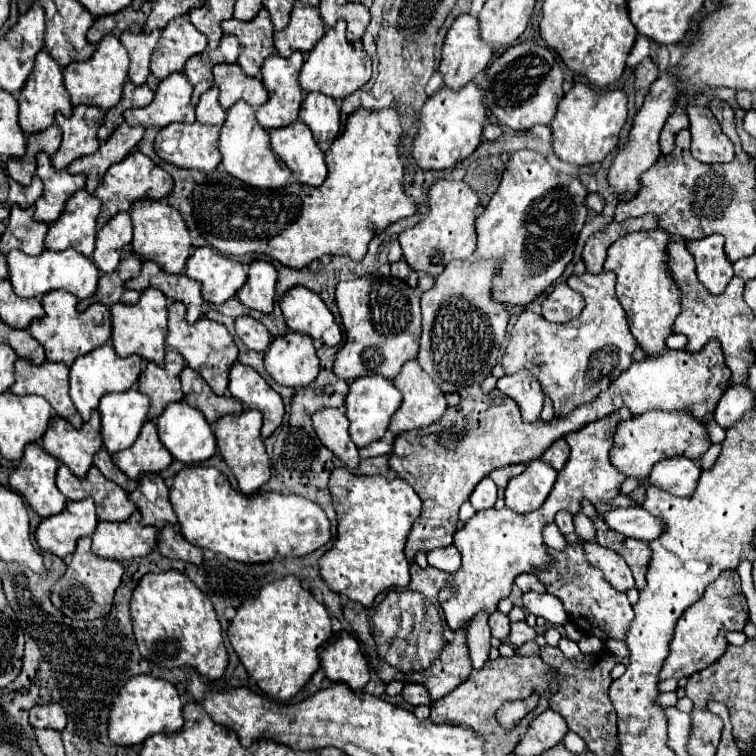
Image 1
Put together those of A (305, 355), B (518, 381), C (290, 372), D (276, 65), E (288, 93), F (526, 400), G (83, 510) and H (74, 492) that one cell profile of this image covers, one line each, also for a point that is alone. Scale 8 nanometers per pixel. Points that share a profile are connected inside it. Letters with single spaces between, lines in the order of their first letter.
A C
B F
D E
G
H

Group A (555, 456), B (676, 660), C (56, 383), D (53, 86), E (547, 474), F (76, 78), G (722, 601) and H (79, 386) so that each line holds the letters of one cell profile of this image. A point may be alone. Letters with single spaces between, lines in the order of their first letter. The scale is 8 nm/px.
A
B G
C
D
E
F
H

